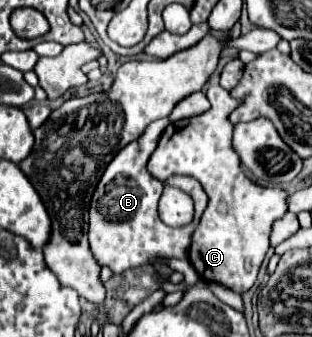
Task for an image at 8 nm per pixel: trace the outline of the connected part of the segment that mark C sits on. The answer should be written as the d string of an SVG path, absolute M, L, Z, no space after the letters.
M220 85L210 87L206 93L212 107L198 117L170 123L148 161L148 171L158 179L188 175L202 185L210 201L192 235L190 263L200 277L244 293L256 281L260 263L270 247L268 235L272 223L286 213L288 193L282 189L264 189L242 173L238 157L232 153L232 123L228 121L228 113L238 107L236 99Z

